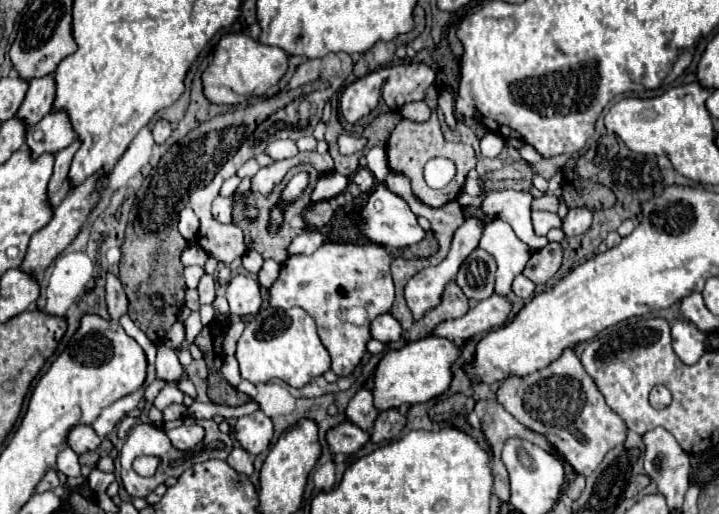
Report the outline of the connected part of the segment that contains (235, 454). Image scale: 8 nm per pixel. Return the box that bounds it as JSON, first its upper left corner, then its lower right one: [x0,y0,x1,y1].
[227,446,253,476]

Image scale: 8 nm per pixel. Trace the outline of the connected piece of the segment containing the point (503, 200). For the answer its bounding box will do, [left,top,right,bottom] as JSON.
[481,190,549,250]

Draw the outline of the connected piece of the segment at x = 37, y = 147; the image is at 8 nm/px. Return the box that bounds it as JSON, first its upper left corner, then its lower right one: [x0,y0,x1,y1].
[25,112,75,160]

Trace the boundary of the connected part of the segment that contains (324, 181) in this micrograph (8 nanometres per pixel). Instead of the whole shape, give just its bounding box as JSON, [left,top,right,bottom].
[309,172,349,202]

